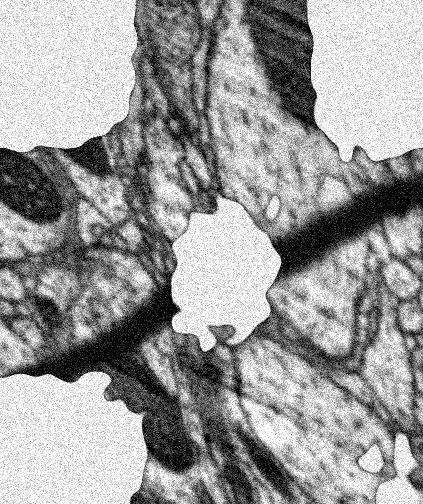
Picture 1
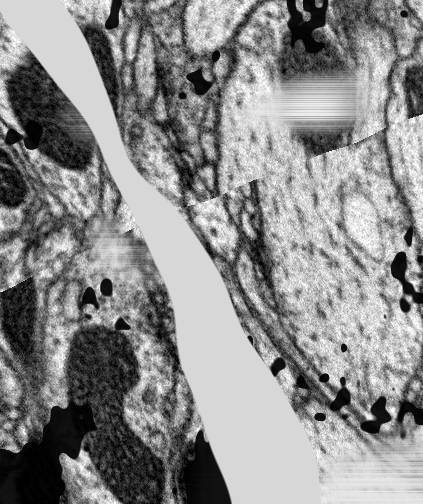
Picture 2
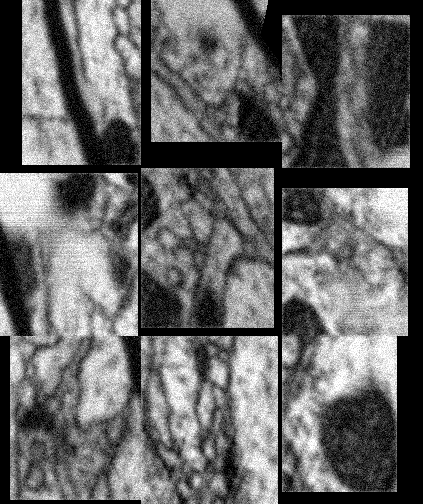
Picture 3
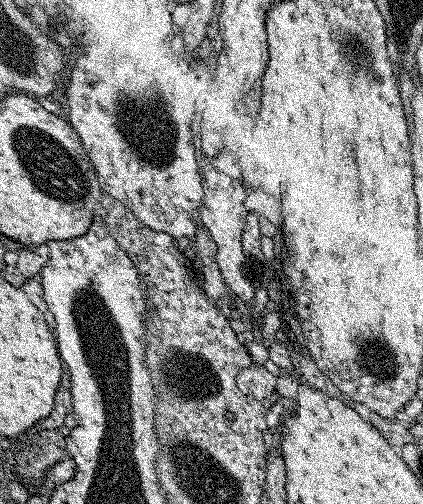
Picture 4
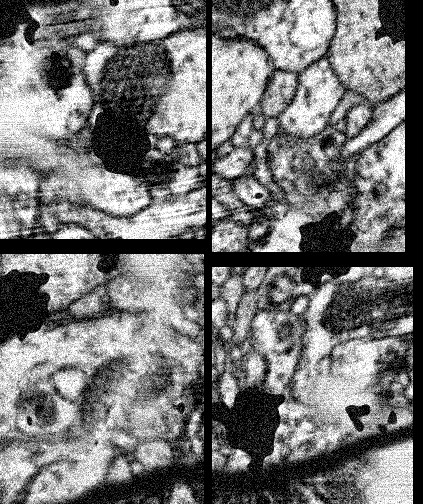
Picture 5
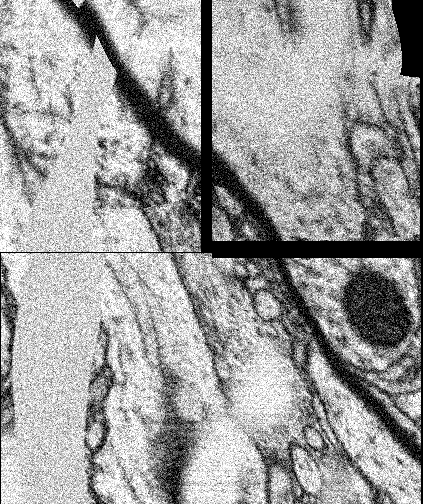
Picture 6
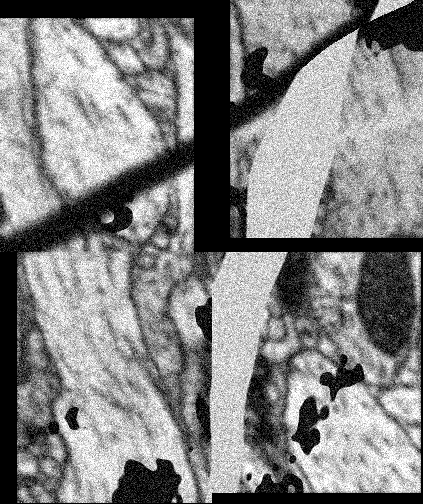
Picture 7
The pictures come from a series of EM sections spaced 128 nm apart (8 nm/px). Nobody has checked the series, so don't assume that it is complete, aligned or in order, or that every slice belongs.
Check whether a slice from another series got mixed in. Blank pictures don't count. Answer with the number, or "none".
5

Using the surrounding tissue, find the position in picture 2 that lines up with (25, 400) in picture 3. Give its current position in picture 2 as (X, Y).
(137, 55)

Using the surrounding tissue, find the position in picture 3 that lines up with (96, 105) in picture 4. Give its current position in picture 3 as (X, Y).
(317, 429)

